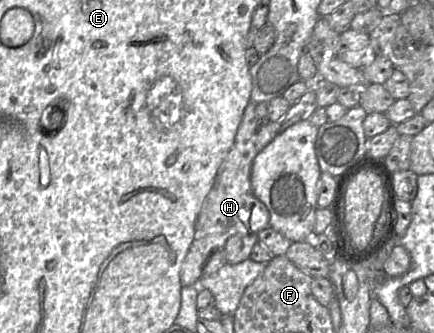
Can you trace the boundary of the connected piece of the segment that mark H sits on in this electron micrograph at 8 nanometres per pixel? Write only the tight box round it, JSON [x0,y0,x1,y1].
[180,84,318,286]

